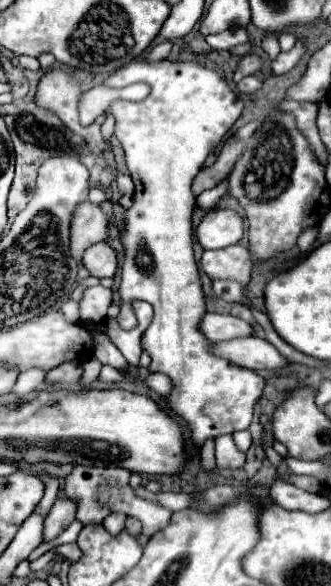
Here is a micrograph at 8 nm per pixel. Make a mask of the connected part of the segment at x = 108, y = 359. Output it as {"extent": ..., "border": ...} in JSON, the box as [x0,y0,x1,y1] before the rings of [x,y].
{"extent":[94,334,130,372],"border":[[[100,334],[98,340],[96,340],[96,348],[94,348],[94,358],[98,358],[102,364],[108,364],[120,372],[128,370],[130,364],[124,360],[124,356],[120,354],[120,350],[108,340],[106,334]]]}

